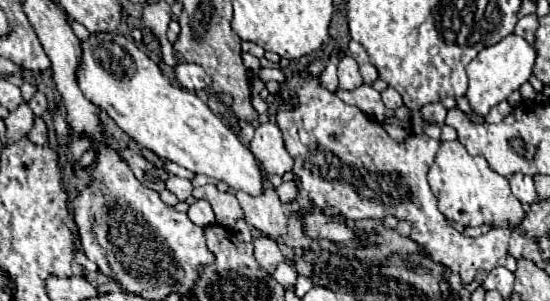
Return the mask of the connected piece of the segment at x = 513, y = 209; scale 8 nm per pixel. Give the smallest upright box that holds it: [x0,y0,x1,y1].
[428,141,524,227]

